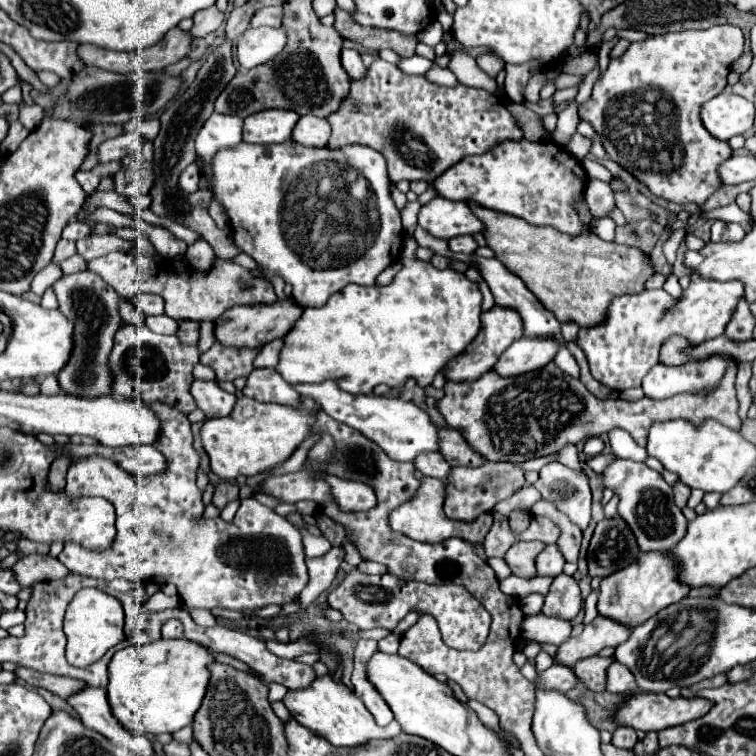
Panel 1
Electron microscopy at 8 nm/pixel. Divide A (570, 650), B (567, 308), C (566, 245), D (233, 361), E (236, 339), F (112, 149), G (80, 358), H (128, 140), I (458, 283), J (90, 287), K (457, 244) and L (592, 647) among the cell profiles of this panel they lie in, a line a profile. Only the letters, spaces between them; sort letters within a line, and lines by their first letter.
A L
B C
D
E
F H
G J
I
K

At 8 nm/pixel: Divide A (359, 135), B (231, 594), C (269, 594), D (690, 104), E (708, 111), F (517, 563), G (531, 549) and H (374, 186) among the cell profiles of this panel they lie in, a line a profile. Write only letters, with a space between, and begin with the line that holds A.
A
B C
D
E
F G
H

